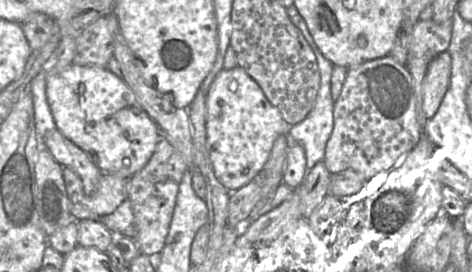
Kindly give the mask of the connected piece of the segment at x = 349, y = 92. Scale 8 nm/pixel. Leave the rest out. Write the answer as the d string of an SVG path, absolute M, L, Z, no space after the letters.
M388 55L348 69L339 99L335 102L334 128L327 142L325 166L332 176L370 179L398 168L421 138L417 120L414 80L407 66Z

